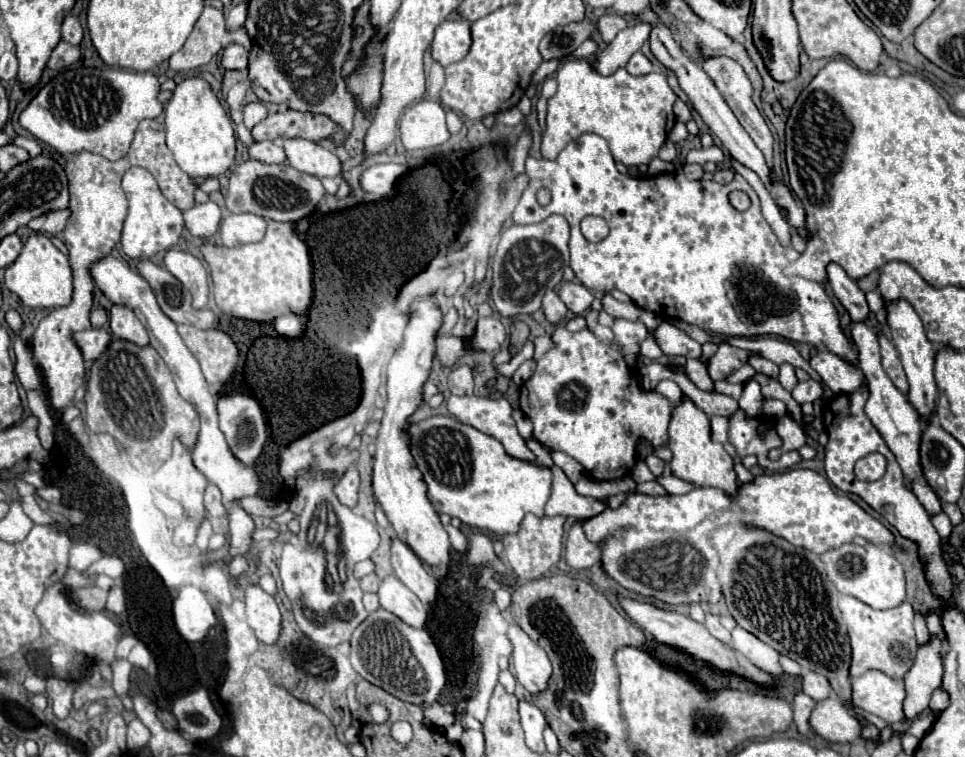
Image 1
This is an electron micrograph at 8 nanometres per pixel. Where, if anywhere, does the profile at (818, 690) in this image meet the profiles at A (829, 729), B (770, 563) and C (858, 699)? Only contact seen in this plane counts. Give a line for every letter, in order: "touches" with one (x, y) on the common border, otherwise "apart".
A: touches (824, 698)
B: touches (824, 676)
C: apart

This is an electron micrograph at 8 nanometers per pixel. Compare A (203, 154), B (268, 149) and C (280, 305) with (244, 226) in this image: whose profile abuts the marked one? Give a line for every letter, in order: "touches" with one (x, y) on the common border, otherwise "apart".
A: apart
B: apart
C: touches (249, 243)

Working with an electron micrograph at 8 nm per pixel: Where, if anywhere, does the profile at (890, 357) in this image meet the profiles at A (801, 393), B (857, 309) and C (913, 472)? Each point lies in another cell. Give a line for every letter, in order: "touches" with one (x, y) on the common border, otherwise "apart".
A: apart
B: apart
C: touches (883, 367)

